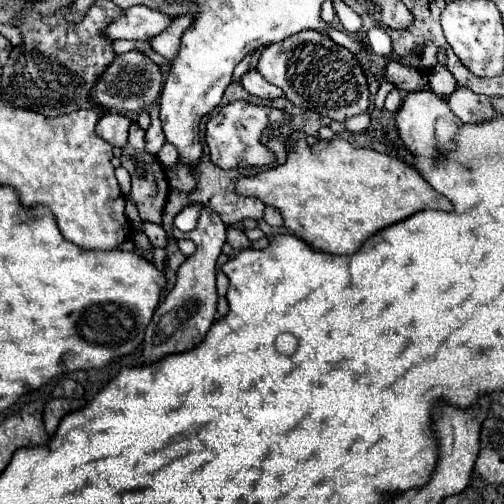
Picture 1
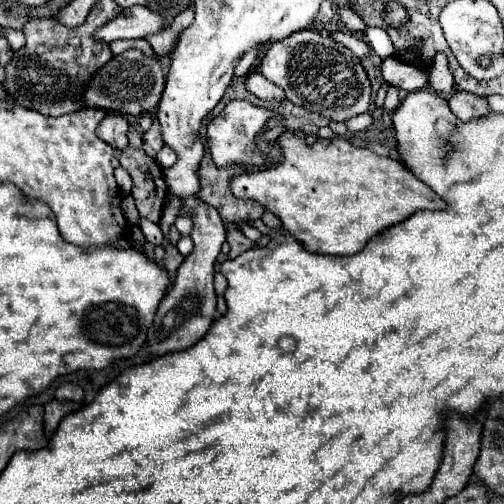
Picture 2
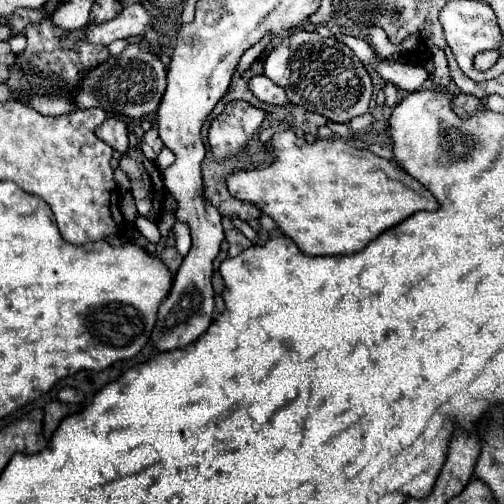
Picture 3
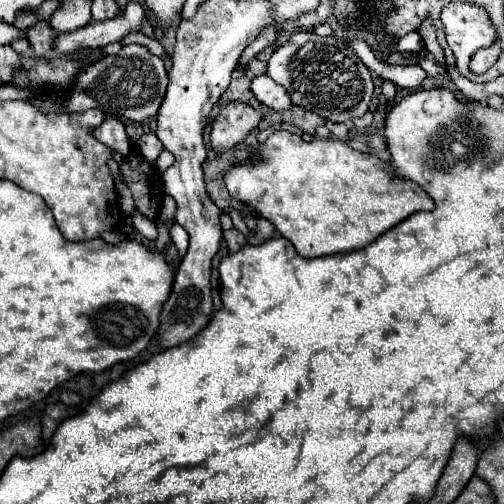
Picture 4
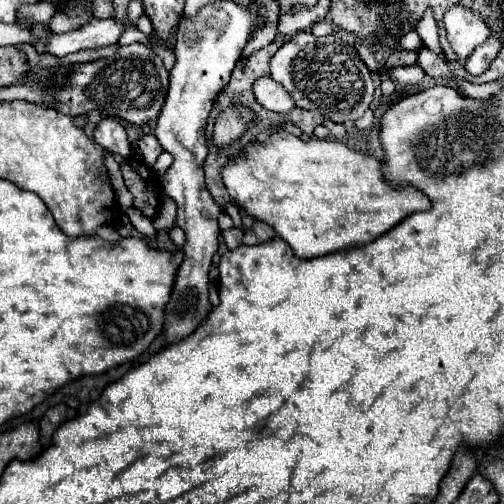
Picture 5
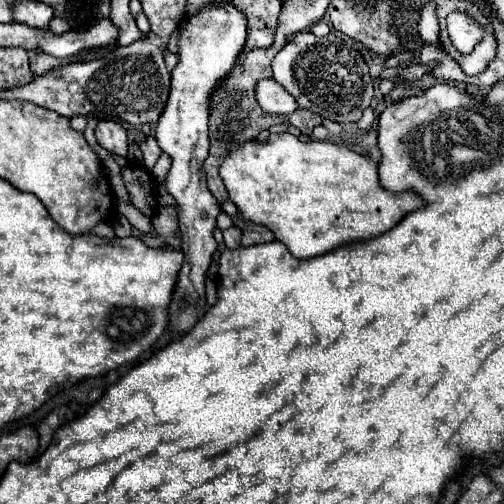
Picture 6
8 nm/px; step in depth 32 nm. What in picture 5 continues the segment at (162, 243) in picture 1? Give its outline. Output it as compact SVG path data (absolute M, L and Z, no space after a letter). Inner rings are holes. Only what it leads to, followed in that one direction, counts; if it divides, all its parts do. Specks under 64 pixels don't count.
M130 208L126 214L128 214L132 226L134 226L142 236L146 236L146 238L154 238L154 236L156 236L156 228L154 228L154 224L152 224L150 218L144 218L136 208Z

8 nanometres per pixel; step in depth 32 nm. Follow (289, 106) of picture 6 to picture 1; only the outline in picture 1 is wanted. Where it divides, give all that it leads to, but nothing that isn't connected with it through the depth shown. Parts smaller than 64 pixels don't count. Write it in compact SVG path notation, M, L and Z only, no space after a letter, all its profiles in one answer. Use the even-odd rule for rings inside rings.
M248 70L240 84L244 86L246 92L250 92L252 96L258 96L258 98L264 98L264 100L272 100L272 98L278 98L282 96L282 90L270 82L266 82L256 70Z

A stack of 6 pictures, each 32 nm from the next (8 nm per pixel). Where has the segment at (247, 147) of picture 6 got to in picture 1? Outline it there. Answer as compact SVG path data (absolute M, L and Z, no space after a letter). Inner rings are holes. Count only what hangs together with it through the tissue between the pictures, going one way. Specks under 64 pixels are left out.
M342 138L318 140L314 146L308 146L306 140L298 140L294 148L288 148L288 160L284 164L262 170L252 178L240 178L236 192L242 196L256 196L264 204L276 206L284 216L284 226L292 230L292 234L306 240L312 248L320 248L332 254L352 254L378 230L420 210L452 210L450 200L432 190L420 172L416 172L416 168L406 160L368 148L354 148Z

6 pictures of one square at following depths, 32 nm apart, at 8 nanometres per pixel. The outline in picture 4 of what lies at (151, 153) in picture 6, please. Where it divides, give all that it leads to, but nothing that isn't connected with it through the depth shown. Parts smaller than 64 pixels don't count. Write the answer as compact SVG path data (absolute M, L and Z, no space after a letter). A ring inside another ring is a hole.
M148 132L148 134L144 134L142 138L140 138L140 142L138 142L138 150L142 152L142 156L148 160L148 162L156 162L156 158L158 158L158 154L162 152L162 144L160 144L160 140L158 140L158 136L156 136L156 132Z

